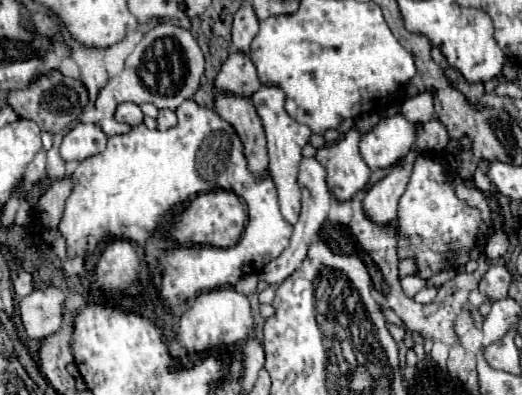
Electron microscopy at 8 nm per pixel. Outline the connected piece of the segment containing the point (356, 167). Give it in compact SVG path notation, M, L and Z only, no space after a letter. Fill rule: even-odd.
M350 129L340 141L318 149L316 159L326 169L326 183L332 199L338 203L350 201L352 195L366 187L370 181L370 167L358 149L360 133Z

